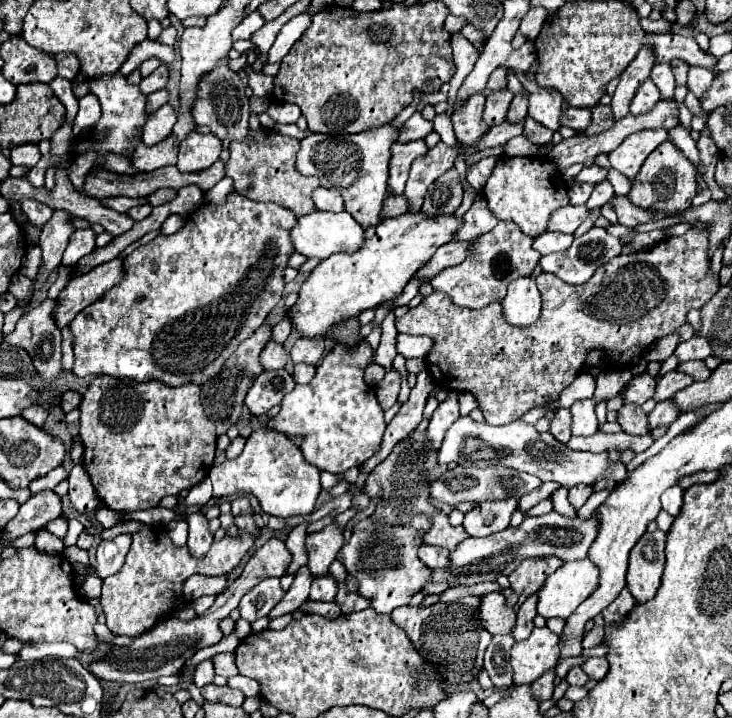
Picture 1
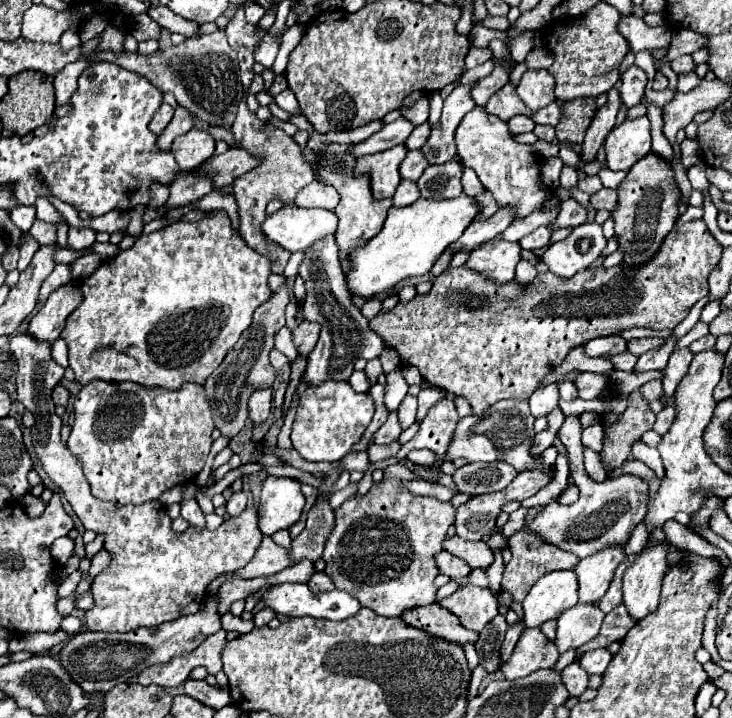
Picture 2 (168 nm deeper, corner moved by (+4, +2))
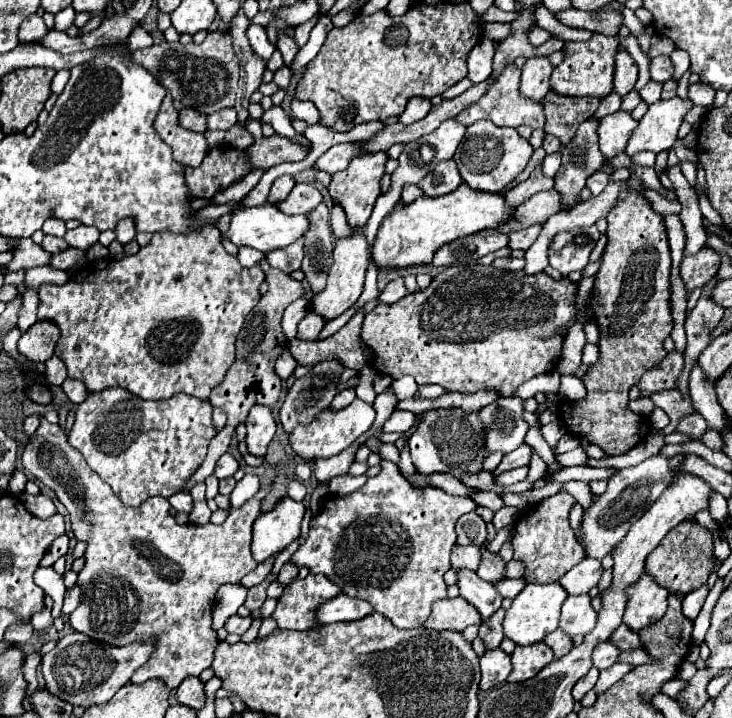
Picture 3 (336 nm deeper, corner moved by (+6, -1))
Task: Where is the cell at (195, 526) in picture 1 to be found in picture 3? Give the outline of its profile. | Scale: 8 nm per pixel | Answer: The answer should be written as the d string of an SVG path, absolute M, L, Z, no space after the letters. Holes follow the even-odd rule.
M176 492L174 496L168 498L168 502L178 512L186 512L188 514L192 510L192 496L188 492Z

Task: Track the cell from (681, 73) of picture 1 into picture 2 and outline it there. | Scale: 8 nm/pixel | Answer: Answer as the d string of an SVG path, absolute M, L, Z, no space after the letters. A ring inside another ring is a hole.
M684 73L684 75L678 75L678 91L690 91L694 89L696 85L700 83L700 77L696 73Z

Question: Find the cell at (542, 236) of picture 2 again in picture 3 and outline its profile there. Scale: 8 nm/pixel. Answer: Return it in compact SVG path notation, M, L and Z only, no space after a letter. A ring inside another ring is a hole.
M534 224L530 228L524 228L524 230L518 230L518 232L510 232L508 234L508 246L512 250L528 250L532 246L532 242L538 238L542 226L540 224Z

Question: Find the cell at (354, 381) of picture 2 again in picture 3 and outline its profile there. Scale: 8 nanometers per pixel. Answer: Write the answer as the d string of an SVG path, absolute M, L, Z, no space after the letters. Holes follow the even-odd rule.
M348 388L348 390L340 392L340 394L336 394L336 398L334 398L334 400L332 400L332 404L330 404L330 410L332 410L332 412L338 412L338 410L346 408L354 398L356 398L354 390L352 390L352 388Z

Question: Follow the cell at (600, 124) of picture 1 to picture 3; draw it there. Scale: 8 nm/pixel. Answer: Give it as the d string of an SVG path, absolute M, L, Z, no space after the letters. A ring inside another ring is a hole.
M550 90L546 94L546 98L542 100L544 106L544 116L546 116L546 134L554 134L560 138L562 146L566 146L578 126L592 118L594 112L600 106L598 98L566 98L566 96L558 96L554 90Z

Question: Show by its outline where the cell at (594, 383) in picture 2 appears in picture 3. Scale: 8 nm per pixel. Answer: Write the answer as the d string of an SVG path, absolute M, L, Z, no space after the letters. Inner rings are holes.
M562 376L560 378L560 398L564 400L582 400L586 396L586 388L580 378L576 376Z

